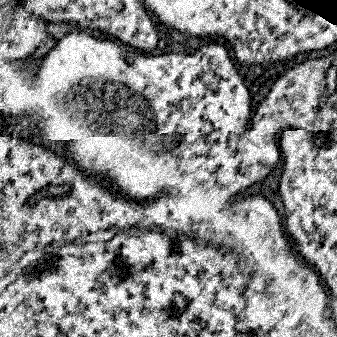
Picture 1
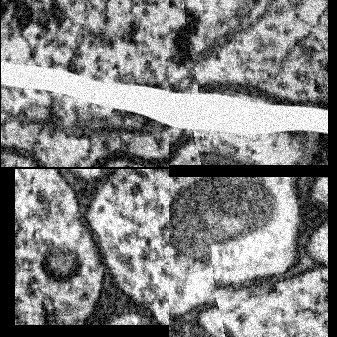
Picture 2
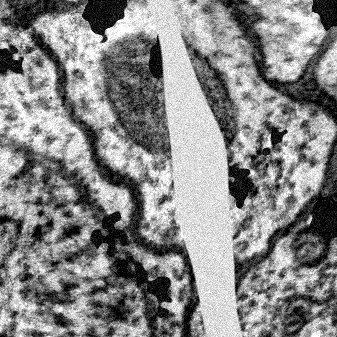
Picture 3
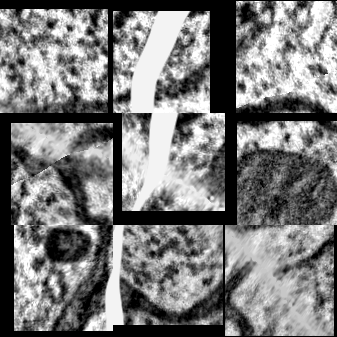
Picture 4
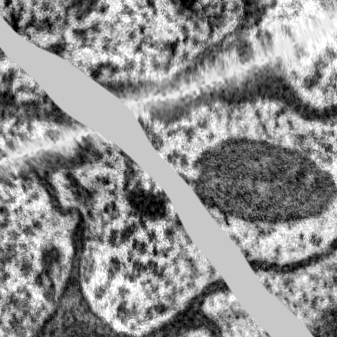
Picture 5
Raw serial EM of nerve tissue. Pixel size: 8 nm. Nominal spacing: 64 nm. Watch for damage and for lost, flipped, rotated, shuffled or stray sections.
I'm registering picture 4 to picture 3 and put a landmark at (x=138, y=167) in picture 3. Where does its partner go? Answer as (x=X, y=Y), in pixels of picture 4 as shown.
(x=203, y=138)

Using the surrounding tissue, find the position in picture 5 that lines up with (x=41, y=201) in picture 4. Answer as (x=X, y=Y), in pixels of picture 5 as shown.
(x=28, y=202)

